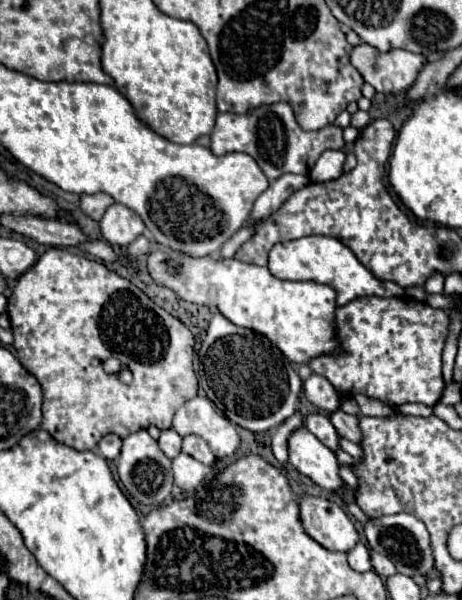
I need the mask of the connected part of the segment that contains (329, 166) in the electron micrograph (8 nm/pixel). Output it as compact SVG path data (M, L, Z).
M327 150L319 156L315 168L311 170L311 180L313 182L327 182L333 178L339 178L343 172L343 162L345 162L345 152L343 150Z

